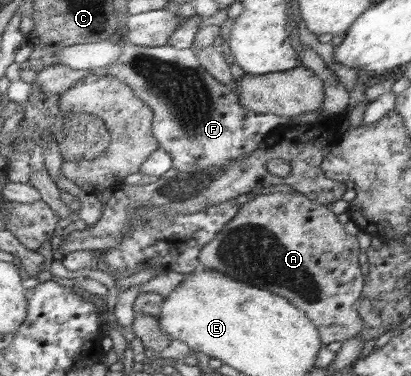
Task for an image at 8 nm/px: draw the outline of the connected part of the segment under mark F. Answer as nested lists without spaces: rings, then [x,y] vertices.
[[[122,41],[119,60],[106,69],[111,77],[129,84],[135,95],[152,109],[152,133],[160,143],[160,148],[170,152],[173,158],[172,169],[181,175],[196,175],[212,168],[226,167],[227,163],[256,150],[268,131],[275,131],[278,126],[291,121],[288,116],[256,114],[240,107],[239,97],[232,91],[232,86],[216,80],[199,63],[199,57],[192,47],[182,50],[170,45],[142,47]]]

